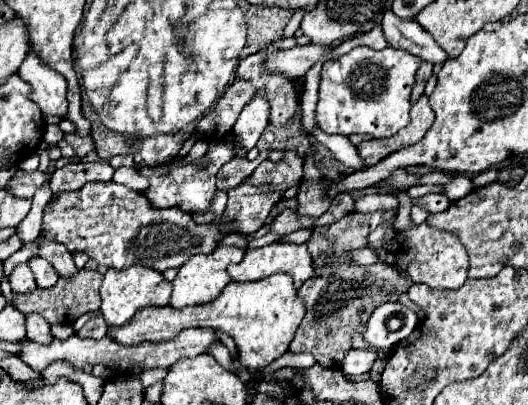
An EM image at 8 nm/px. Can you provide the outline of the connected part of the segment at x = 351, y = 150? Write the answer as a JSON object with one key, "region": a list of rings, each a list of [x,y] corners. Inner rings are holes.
{"region":[[[317,128],[317,134],[313,134],[313,136],[315,136],[317,142],[325,144],[339,162],[343,162],[343,164],[347,164],[347,166],[353,166],[355,170],[365,168],[365,166],[361,164],[361,158],[357,156],[357,148],[349,142],[347,136],[333,138],[333,136],[329,136],[329,134],[323,134],[319,128]]]}

